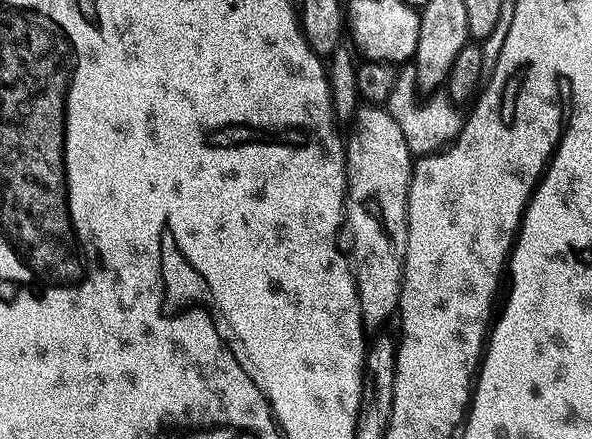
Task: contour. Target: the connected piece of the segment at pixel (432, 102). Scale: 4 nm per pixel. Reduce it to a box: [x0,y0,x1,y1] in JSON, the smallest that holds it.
[388,66,464,157]

